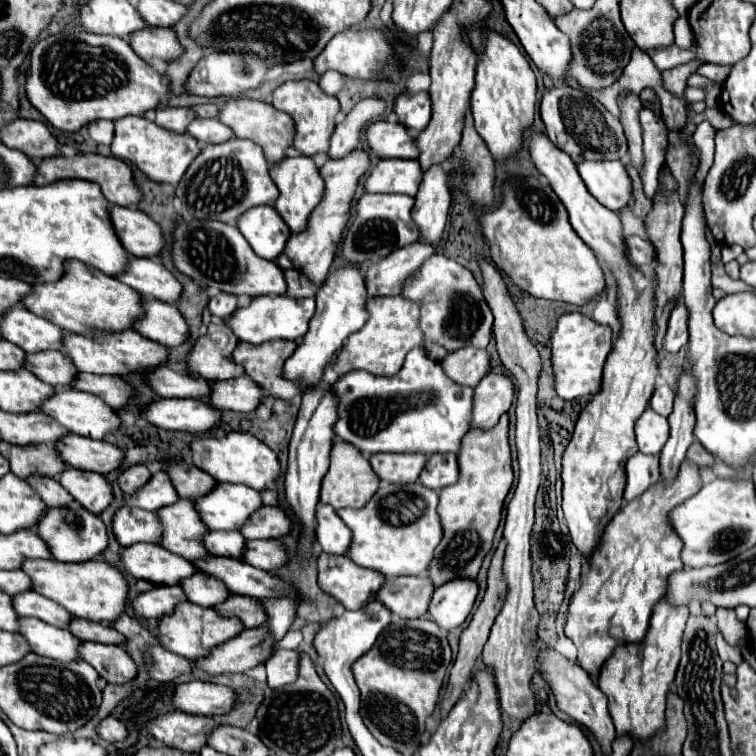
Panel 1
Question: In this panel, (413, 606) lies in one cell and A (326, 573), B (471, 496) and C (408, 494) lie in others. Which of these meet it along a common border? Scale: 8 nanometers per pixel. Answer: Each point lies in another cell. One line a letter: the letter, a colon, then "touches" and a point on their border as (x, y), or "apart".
A: touches (379, 588)
B: touches (430, 580)
C: touches (405, 575)

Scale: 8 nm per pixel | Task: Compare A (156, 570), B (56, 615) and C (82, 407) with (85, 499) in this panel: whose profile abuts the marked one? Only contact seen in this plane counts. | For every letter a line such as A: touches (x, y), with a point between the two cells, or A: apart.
A: apart
B: apart
C: apart

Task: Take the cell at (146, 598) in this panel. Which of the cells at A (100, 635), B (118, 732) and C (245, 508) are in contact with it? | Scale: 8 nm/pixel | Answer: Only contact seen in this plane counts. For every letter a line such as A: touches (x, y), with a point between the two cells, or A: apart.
A: apart
B: apart
C: apart

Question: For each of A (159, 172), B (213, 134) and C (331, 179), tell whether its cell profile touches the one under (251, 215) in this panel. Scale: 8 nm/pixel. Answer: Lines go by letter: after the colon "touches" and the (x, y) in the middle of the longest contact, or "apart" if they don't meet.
A: apart
B: apart
C: touches (285, 242)

